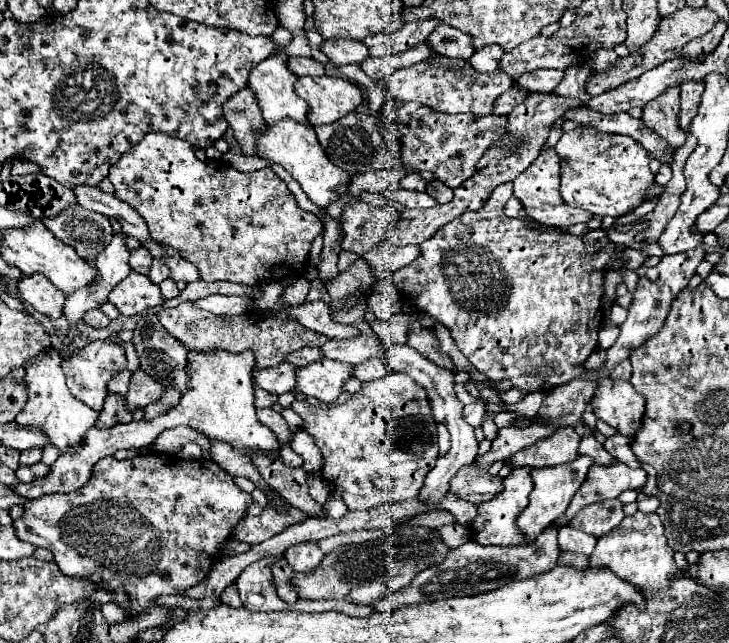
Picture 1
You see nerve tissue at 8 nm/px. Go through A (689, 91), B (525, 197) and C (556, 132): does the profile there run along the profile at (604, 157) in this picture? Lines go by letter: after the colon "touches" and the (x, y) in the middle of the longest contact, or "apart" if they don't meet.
A: apart
B: touches (575, 206)
C: touches (559, 139)

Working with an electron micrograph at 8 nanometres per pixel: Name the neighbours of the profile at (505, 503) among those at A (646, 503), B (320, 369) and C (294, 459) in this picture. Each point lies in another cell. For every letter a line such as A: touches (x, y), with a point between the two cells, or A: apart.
A: apart
B: apart
C: apart

